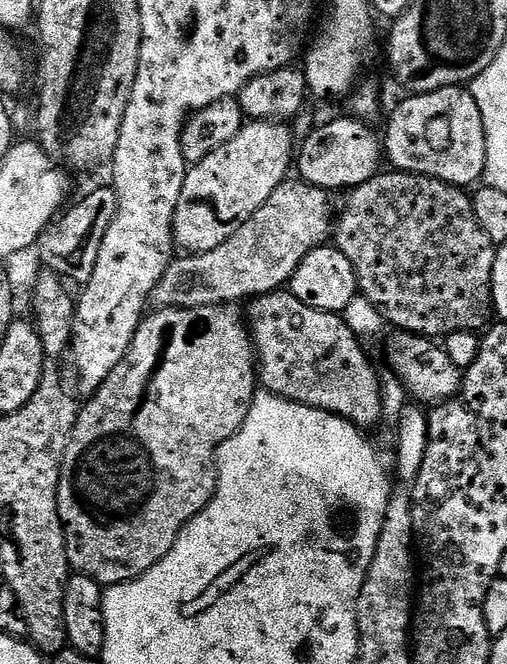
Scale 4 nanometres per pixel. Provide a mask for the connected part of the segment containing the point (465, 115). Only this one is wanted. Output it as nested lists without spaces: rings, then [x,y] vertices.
[[[457,86],[454,88],[439,88],[433,92],[421,92],[419,94],[412,94],[407,97],[409,100],[404,100],[392,112],[392,117],[388,120],[388,137],[385,135],[382,140],[382,148],[386,153],[386,160],[388,160],[393,169],[402,172],[414,172],[417,176],[429,176],[435,180],[441,180],[447,184],[454,184],[457,188],[467,189],[468,184],[475,185],[477,181],[484,175],[484,167],[486,166],[486,134],[482,126],[482,114],[478,110],[478,102],[474,102],[471,91],[467,87]]]

